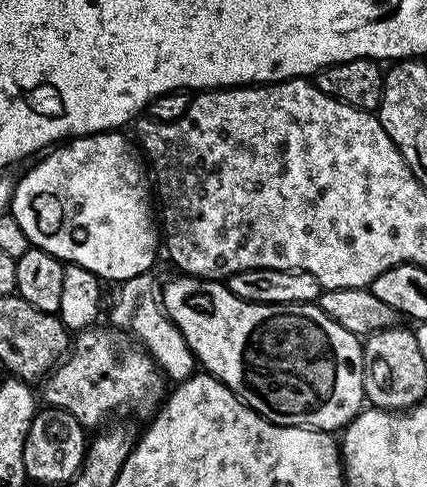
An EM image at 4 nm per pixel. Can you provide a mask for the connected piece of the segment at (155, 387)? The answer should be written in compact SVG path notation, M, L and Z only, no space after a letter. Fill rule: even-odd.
M100 327L77 331L68 355L48 373L42 384L43 403L49 408L61 408L74 414L88 430L99 429L105 423L103 420L119 408L155 413L166 396L165 373L144 348L133 343L129 334L118 328Z

